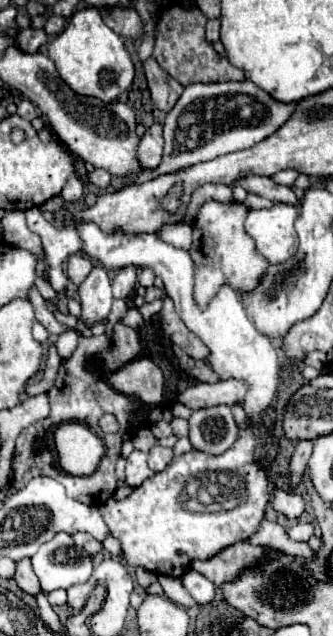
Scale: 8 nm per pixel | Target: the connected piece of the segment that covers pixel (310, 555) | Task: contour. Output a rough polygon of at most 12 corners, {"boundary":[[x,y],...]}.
{"boundary":[[264,519],[258,531],[244,539],[312,561],[316,553],[292,541],[286,529]]}

